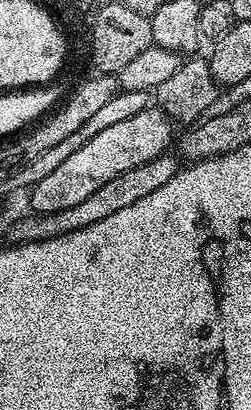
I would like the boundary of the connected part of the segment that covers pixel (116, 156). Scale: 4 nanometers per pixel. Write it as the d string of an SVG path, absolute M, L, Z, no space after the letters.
M156 106L139 110L123 122L118 122L107 130L95 134L87 146L79 146L75 154L71 154L43 182L33 185L28 193L29 204L34 213L58 212L68 210L78 202L84 202L95 190L100 190L111 178L119 178L119 174L143 166L143 162L151 162L151 158L166 155L169 143L173 140L174 121L167 113Z

